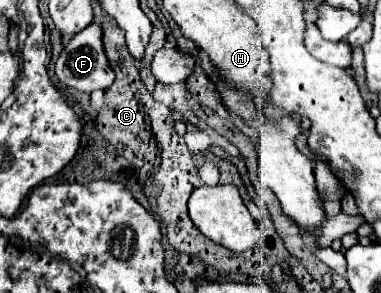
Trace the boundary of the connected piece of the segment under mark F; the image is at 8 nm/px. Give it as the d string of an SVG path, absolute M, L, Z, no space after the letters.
M91 22L85 30L77 32L73 40L63 48L57 64L55 64L55 74L61 84L77 88L79 92L93 92L93 90L105 90L113 84L115 74L109 66L109 60L103 50L103 30L97 22Z

